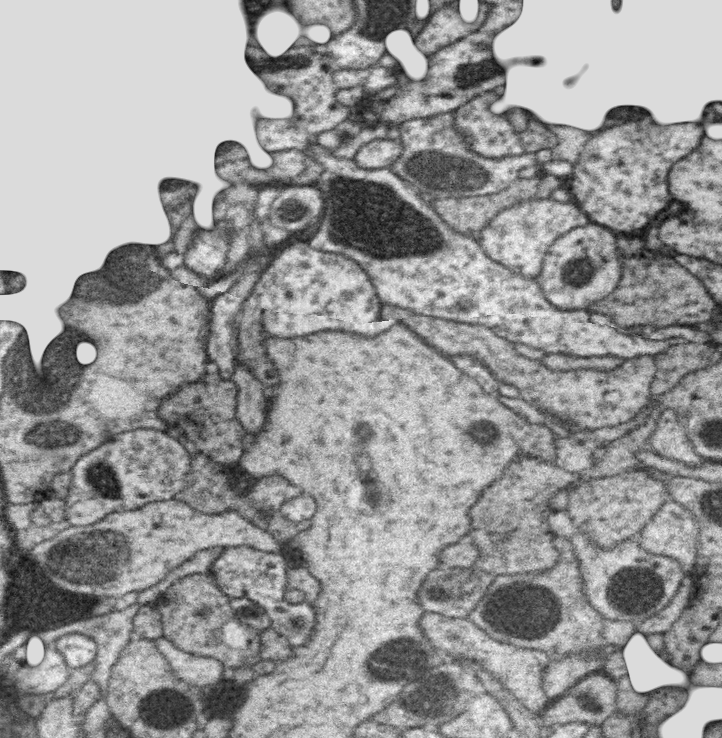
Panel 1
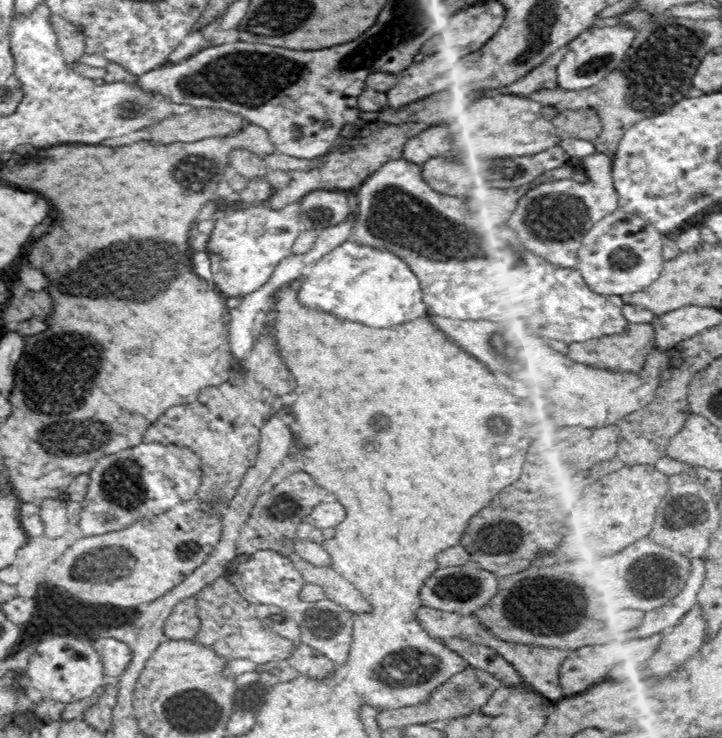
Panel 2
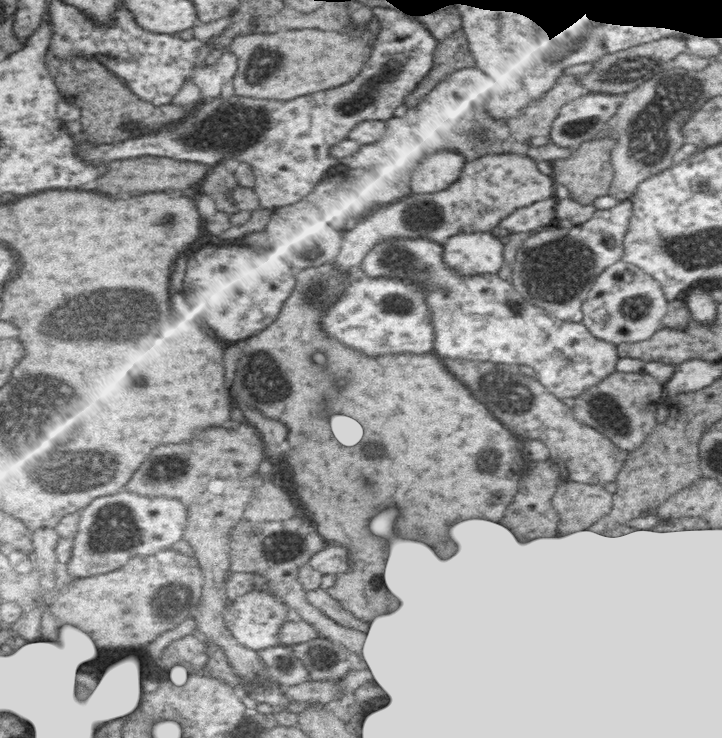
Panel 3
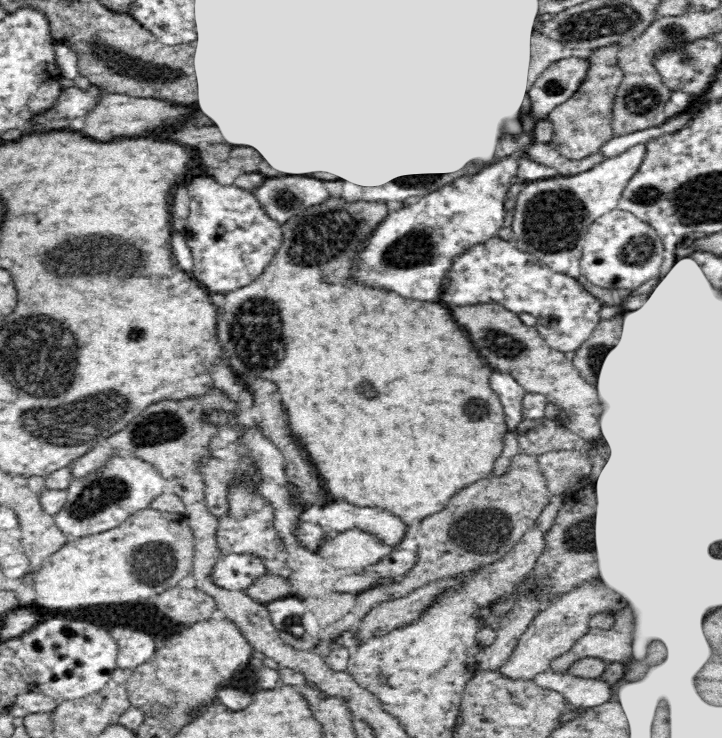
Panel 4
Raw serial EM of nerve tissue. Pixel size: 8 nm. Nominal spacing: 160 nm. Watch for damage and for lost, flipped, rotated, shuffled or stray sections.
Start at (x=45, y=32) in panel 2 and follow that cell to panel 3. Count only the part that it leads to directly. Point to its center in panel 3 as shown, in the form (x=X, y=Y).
(x=36, y=153)

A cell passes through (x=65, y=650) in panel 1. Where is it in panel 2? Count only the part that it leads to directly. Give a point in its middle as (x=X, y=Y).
(x=115, y=656)

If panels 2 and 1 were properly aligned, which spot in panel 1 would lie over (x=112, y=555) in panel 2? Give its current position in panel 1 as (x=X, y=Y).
(x=88, y=549)

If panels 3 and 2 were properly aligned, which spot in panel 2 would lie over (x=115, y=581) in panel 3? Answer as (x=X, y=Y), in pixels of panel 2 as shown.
(x=116, y=541)

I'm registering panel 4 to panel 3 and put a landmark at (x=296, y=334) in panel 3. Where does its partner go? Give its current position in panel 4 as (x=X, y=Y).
(x=294, y=287)

